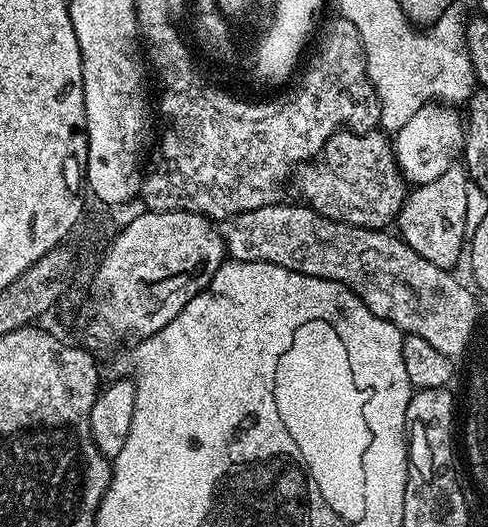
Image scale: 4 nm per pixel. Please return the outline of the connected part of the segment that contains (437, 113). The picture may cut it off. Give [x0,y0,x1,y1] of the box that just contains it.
[393,105,465,185]

